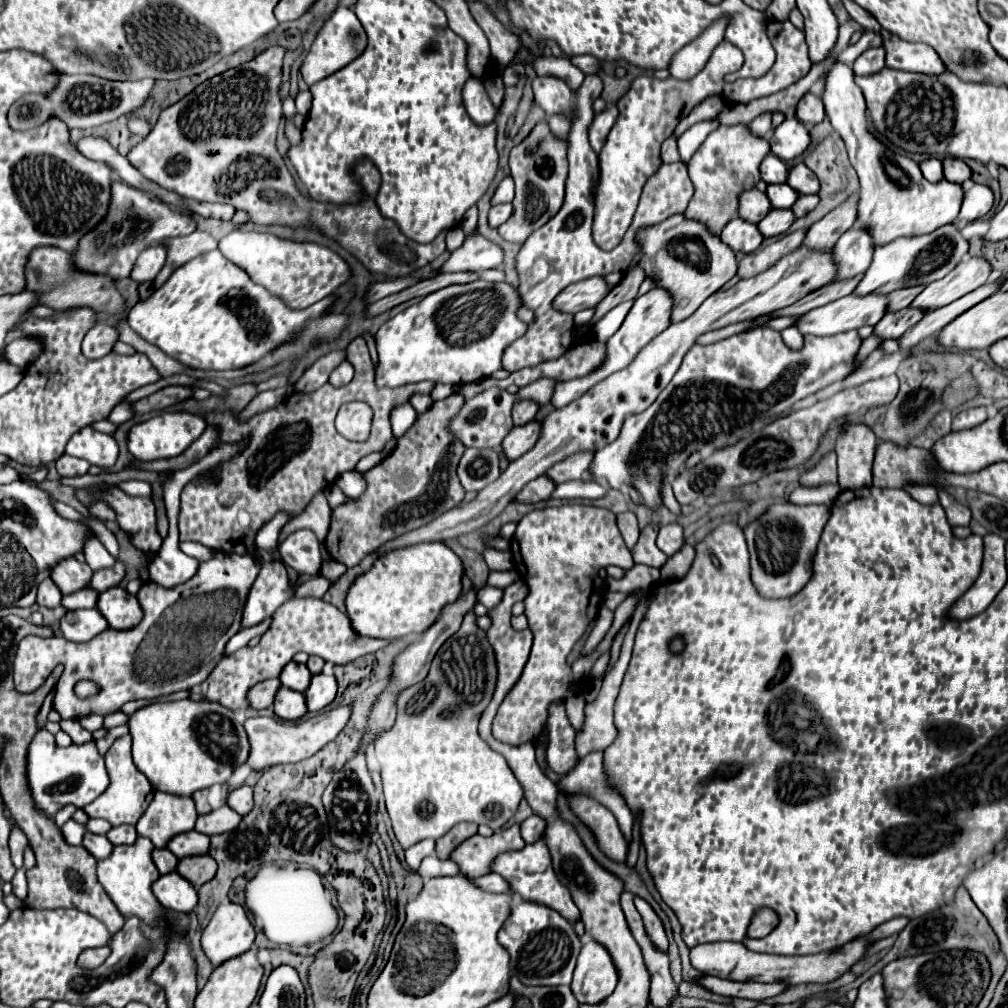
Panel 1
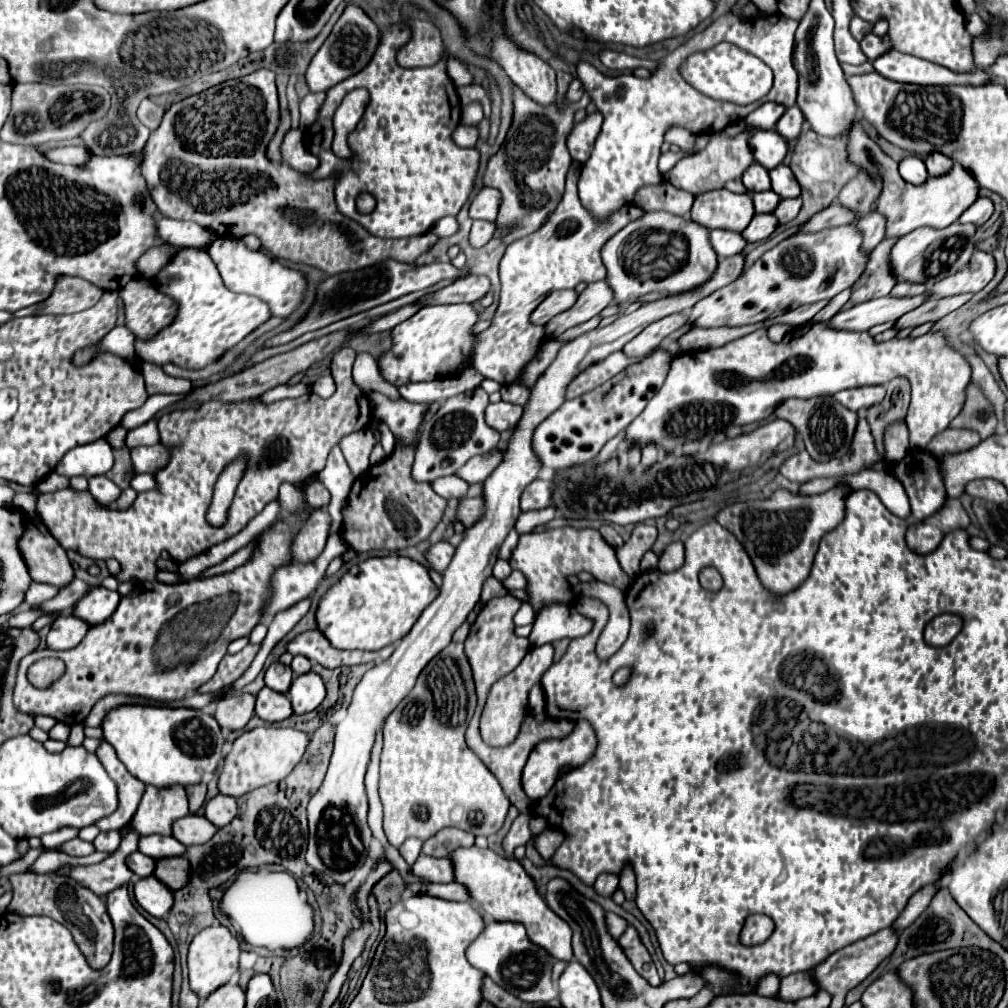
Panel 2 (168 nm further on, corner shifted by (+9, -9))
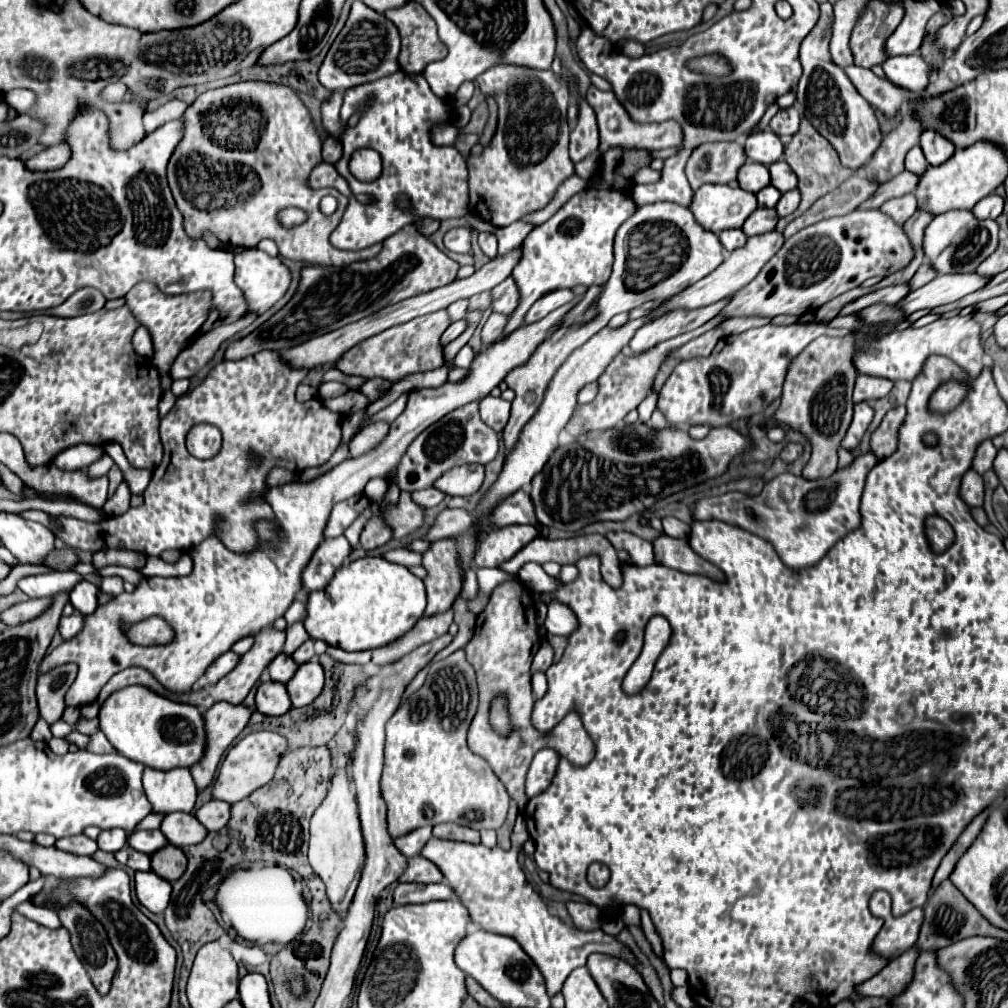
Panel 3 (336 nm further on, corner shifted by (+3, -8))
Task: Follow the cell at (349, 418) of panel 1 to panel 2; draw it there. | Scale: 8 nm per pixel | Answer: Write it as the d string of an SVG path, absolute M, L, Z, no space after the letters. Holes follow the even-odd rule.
M365 428L363 432L355 432L355 434L347 434L339 440L339 446L343 450L343 456L353 472L353 476L361 476L361 472L367 472L369 468L369 454L375 446L375 438L371 434L369 428Z

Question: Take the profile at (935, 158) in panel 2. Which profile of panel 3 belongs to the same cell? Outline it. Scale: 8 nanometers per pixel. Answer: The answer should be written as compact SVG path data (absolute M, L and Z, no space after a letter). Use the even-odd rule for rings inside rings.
M927 129L921 133L921 149L923 149L923 155L929 165L945 163L955 151L953 143L933 129Z

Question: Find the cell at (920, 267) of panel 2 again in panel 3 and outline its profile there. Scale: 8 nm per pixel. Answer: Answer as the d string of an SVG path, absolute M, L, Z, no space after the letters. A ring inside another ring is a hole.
M947 211L945 215L937 215L929 227L925 229L923 253L929 257L933 267L939 273L969 273L979 267L983 259L987 259L999 243L999 223L993 219L977 219L971 211Z

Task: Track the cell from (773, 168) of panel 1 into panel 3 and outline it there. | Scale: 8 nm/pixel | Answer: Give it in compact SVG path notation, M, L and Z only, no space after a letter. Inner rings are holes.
M747 161L747 163L739 169L737 181L739 181L739 187L741 187L741 189L751 191L751 193L757 193L757 191L761 191L763 187L769 185L769 171L767 171L767 167L763 167L763 165L759 165L759 163Z

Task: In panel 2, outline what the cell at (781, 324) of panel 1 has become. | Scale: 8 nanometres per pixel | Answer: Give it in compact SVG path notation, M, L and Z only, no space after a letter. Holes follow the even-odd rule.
M851 288L844 290L833 297L827 306L825 306L817 315L811 320L813 323L825 322L834 316L849 300L851 296Z

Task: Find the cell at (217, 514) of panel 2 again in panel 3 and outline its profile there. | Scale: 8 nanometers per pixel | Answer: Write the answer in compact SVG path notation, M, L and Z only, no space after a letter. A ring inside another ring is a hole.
M579 297L569 301L565 307L551 311L541 321L521 325L491 347L479 351L465 379L457 383L445 381L441 387L411 391L405 411L391 423L385 439L365 455L357 459L345 459L313 481L291 481L279 487L269 487L265 491L265 501L275 511L283 531L275 535L275 529L269 523L259 523L263 549L257 549L251 555L237 555L223 547L219 539L205 539L191 549L193 570L189 577L143 577L133 593L121 593L115 601L99 605L91 615L85 617L85 625L79 635L63 641L41 661L39 673L65 663L79 665L79 675L65 697L65 703L71 707L81 707L97 699L101 687L115 673L127 667L145 667L171 691L191 691L213 659L229 651L231 645L241 637L255 635L255 631L261 627L273 625L273 621L287 611L295 595L301 591L301 573L323 539L323 529L333 505L361 493L371 477L385 479L385 475L389 475L389 471L399 463L411 441L425 427L437 423L441 417L463 407L465 403L487 397L507 377L509 371L529 361L535 349L561 327L563 317L577 303ZM151 615L165 617L167 623L177 631L177 639L169 643L169 647L137 647L129 643L125 635L121 635L121 621L137 623Z

